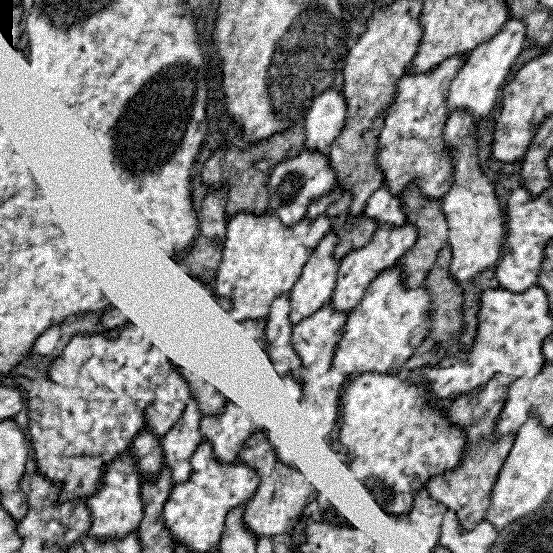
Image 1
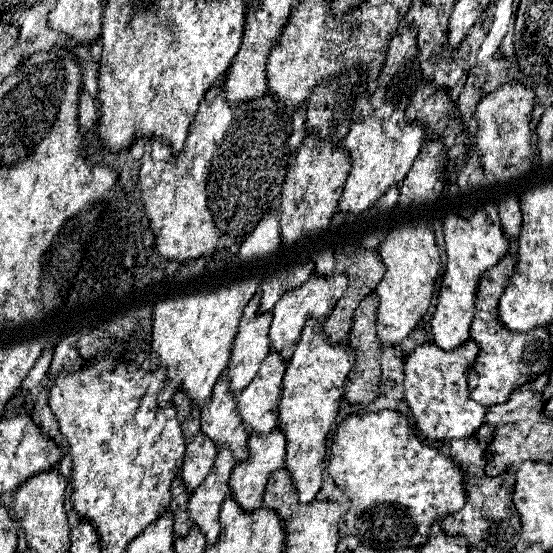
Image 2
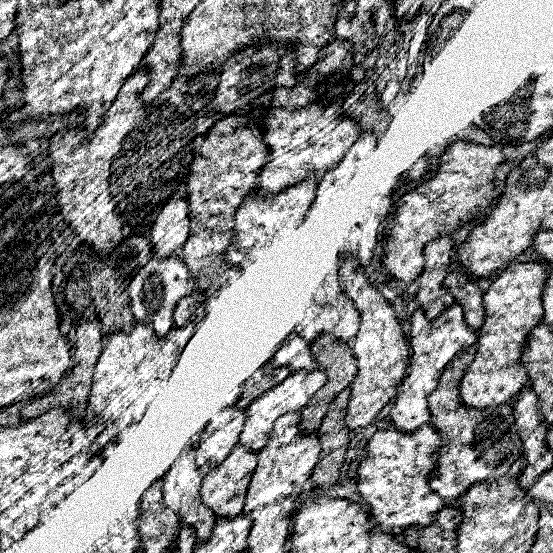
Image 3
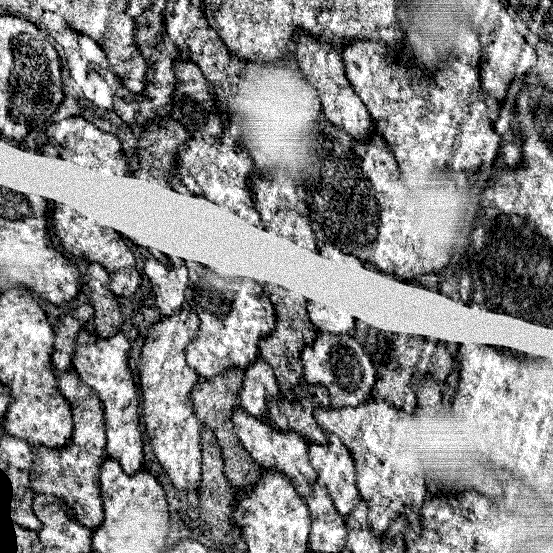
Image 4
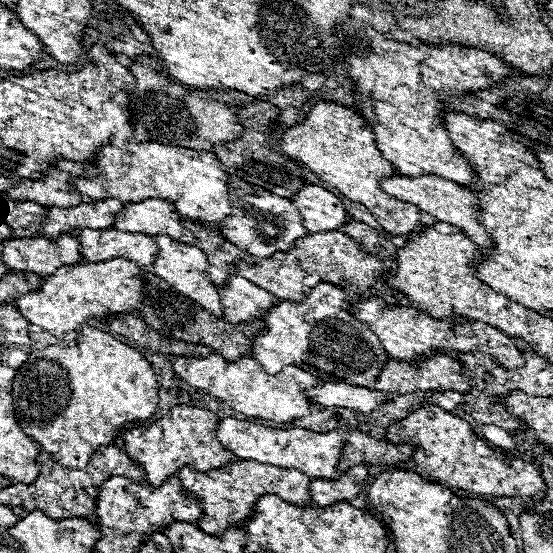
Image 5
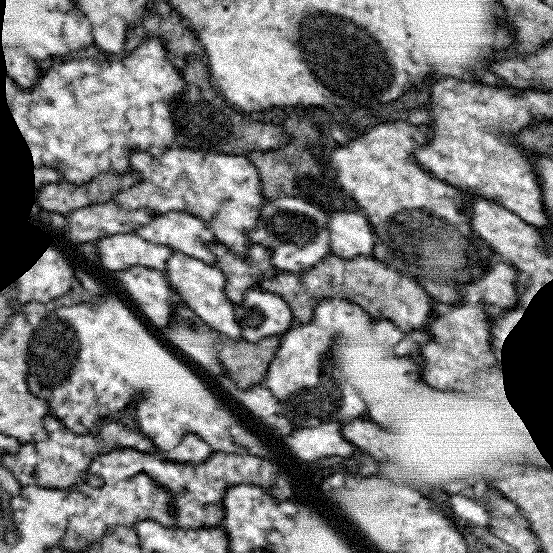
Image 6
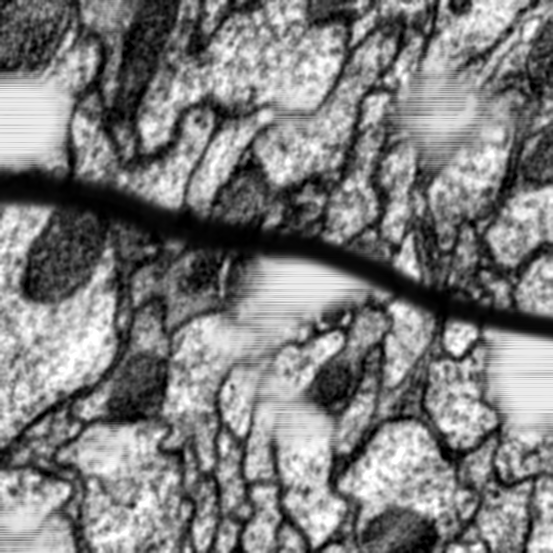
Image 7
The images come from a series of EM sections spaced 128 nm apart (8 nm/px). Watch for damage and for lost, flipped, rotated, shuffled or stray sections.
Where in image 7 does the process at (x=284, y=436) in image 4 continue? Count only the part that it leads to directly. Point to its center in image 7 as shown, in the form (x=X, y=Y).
(x=292, y=370)

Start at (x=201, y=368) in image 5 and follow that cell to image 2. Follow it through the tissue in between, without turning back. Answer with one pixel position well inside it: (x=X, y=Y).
(x=411, y=256)

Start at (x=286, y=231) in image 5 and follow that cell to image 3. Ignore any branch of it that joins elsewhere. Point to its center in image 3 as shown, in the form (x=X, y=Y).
(x=154, y=295)

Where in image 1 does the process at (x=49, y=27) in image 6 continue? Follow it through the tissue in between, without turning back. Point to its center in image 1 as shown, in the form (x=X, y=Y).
(x=3, y=448)

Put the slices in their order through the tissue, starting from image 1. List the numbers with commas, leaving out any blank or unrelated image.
1, 3, 2, 4, 6, 7, 5

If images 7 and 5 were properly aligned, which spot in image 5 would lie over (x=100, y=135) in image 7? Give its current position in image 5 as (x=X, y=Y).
(x=497, y=89)

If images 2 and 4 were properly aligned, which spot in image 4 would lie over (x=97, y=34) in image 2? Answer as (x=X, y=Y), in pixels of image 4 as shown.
(x=475, y=50)

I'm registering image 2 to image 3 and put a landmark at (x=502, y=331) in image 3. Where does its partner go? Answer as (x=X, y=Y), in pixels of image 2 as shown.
(x=548, y=236)

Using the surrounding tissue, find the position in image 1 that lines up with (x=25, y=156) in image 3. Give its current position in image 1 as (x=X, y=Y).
(x=178, y=53)

